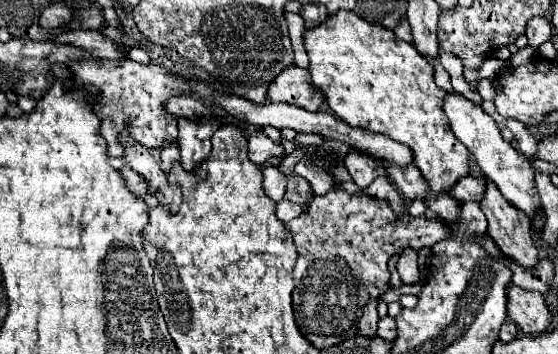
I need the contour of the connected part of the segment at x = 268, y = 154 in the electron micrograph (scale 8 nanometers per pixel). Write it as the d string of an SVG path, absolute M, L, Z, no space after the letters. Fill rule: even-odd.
M255 129L249 137L249 157L255 161L255 163L267 163L269 159L273 159L275 155L281 155L285 149L283 145L271 141L263 129Z

